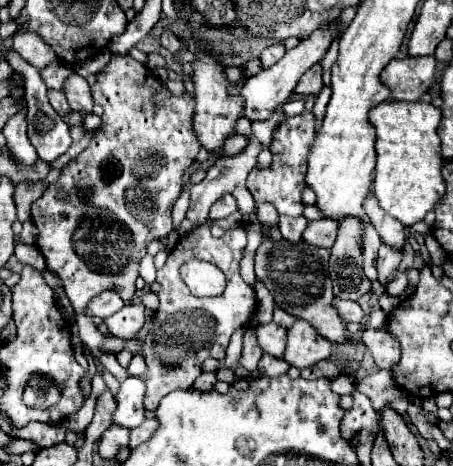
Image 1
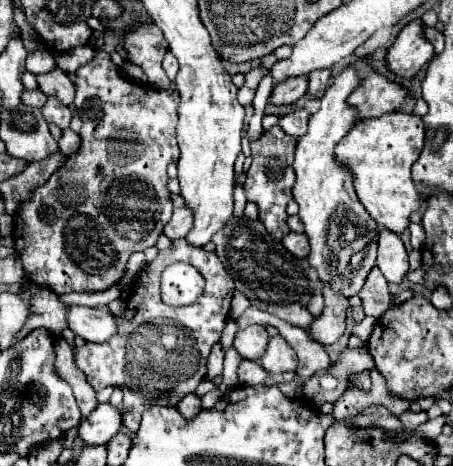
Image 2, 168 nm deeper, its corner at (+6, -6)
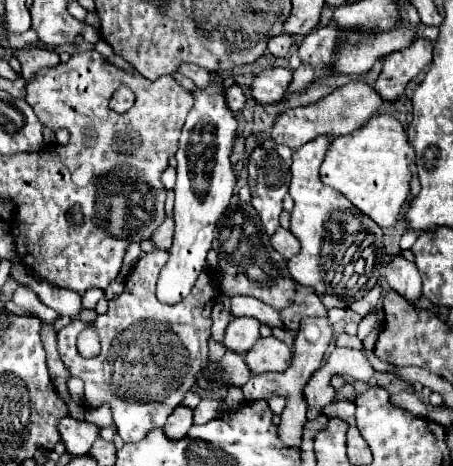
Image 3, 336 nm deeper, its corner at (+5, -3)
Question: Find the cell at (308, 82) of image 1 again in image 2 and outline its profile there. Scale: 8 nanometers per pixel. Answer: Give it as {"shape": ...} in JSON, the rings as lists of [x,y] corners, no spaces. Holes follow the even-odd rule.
{"shape":[[[304,75],[290,77],[290,79],[274,85],[270,103],[272,105],[292,105],[306,93],[306,89],[308,89],[308,79]]]}

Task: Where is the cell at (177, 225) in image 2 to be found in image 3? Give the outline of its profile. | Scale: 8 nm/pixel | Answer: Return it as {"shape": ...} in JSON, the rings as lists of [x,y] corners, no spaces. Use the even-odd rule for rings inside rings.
{"shape":[[[165,218],[165,222],[153,232],[153,242],[157,248],[171,248],[171,240],[173,240],[173,232],[175,232],[175,220]]]}

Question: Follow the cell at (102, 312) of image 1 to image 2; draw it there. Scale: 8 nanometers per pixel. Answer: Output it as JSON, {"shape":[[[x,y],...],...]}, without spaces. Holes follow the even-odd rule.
{"shape":[[[50,289],[38,291],[28,301],[28,309],[30,309],[30,315],[24,327],[18,331],[16,341],[24,339],[36,327],[46,327],[52,333],[60,333],[62,329],[66,329],[66,305],[56,301],[56,295]]]}

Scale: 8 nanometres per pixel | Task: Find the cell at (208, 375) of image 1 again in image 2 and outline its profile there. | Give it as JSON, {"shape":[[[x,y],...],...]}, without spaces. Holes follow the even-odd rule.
{"shape":[[[190,393],[176,405],[176,409],[184,419],[194,419],[200,413],[200,397]]]}

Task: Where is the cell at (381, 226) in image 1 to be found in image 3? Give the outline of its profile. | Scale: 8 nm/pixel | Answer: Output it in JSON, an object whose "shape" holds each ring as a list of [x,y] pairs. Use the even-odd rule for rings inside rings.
{"shape":[[[401,254],[389,256],[389,262],[383,264],[383,274],[389,286],[409,302],[415,302],[421,296],[421,276],[415,264],[405,260]]]}

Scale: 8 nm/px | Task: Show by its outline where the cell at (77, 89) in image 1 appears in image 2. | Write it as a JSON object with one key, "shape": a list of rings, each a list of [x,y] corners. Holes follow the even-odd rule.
{"shape":[[[56,67],[48,75],[38,75],[36,81],[38,81],[38,89],[44,95],[54,95],[66,105],[70,105],[74,101],[74,85],[62,69]]]}

